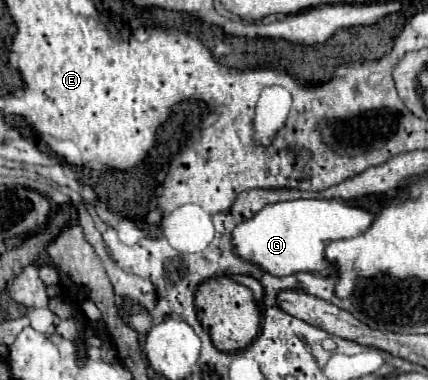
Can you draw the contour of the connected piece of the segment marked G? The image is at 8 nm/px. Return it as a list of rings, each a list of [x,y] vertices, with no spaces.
[[[298,199],[266,205],[252,219],[236,225],[232,243],[242,259],[260,265],[264,271],[284,277],[300,271],[326,273],[332,263],[324,257],[324,249],[330,241],[344,237],[356,237],[364,233],[374,221],[374,215],[362,207],[348,205],[340,199]]]

